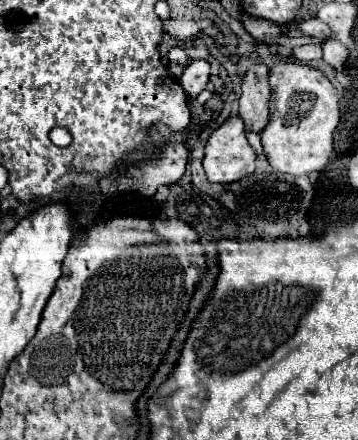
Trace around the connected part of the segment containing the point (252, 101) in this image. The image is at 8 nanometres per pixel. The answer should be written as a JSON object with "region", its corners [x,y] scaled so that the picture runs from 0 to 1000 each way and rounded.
{"region":[[[707,148],[696,157],[696,166],[679,175],[673,189],[673,225],[668,225],[668,266],[684,280],[684,298],[707,298],[707,302],[729,302],[740,293],[740,280],[751,280],[751,220],[757,220],[757,202],[751,202],[751,159],[740,148]]]}

